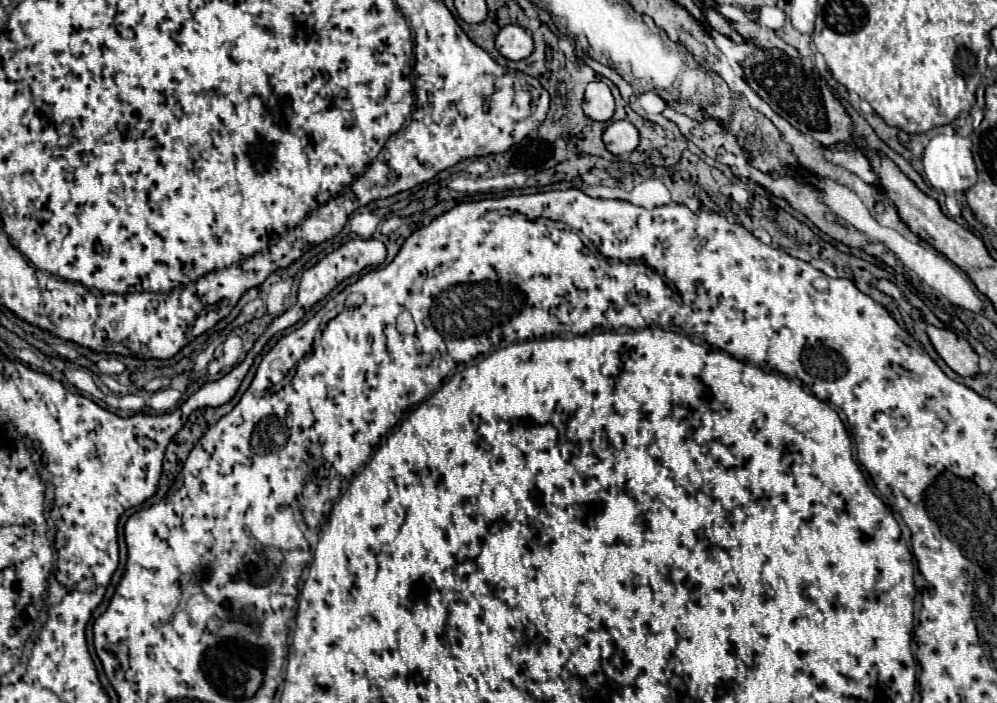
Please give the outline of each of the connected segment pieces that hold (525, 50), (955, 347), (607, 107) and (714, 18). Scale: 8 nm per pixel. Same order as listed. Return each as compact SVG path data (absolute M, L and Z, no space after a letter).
M504 26L496 36L498 52L508 60L524 60L534 52L532 36L522 26Z
M928 326L928 336L936 348L936 352L944 358L944 362L960 376L974 378L980 374L978 352L970 346L970 342L950 330L938 330Z
M590 82L586 86L584 114L596 122L608 122L614 116L614 98L610 88L604 82Z
M708 8L708 10L706 10L706 18L708 18L708 22L710 22L710 26L712 26L714 30L718 30L718 32L722 32L722 34L726 34L726 36L730 36L730 38L734 38L736 42L740 42L740 44L742 44L742 38L740 38L738 34L734 34L734 32L732 32L730 22L728 22L728 20L718 12L718 10Z

